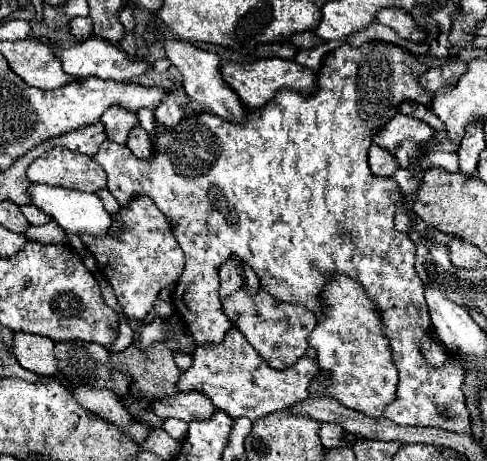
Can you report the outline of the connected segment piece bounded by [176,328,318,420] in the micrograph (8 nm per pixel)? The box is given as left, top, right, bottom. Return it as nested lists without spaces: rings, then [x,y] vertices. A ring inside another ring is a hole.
[[[230,328],[224,334],[224,340],[218,344],[198,346],[192,358],[194,364],[182,372],[176,390],[202,392],[212,400],[216,408],[224,410],[230,418],[246,416],[250,420],[258,420],[270,412],[294,406],[296,402],[308,398],[308,386],[318,372],[316,362],[308,356],[302,356],[294,366],[286,370],[270,368],[238,328]]]

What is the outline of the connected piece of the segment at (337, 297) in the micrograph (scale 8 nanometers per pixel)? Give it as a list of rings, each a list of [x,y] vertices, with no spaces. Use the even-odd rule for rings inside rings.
[[[334,276],[322,294],[326,302],[326,318],[316,324],[308,336],[308,344],[316,348],[318,362],[328,370],[330,388],[326,396],[336,398],[346,408],[364,412],[370,418],[380,418],[386,404],[396,396],[398,372],[392,362],[390,342],[382,334],[382,322],[376,316],[372,300],[358,282],[352,282],[348,276]]]

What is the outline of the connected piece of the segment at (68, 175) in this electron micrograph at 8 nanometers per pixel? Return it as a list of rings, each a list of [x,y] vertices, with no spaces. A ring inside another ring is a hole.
[[[50,148],[28,166],[28,178],[38,184],[62,186],[82,192],[106,188],[104,168],[90,156],[68,148]]]

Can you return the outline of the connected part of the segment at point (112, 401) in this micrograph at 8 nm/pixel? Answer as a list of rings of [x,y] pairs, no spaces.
[[[78,386],[72,390],[78,404],[84,408],[90,408],[90,412],[98,412],[98,416],[118,424],[136,444],[142,444],[142,440],[148,436],[150,426],[148,424],[136,424],[132,422],[130,414],[126,412],[126,406],[120,402],[118,396],[110,390],[92,390],[86,386]]]

